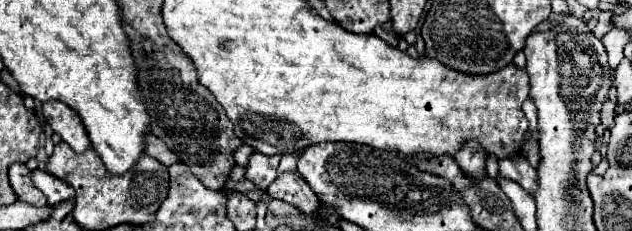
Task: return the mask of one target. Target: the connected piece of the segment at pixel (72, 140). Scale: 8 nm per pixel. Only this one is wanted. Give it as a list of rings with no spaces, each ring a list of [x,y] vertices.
[[[47,101],[43,103],[43,117],[51,125],[55,133],[61,135],[61,139],[75,151],[75,153],[85,153],[91,149],[89,135],[79,119],[79,115],[65,103],[61,101]]]

